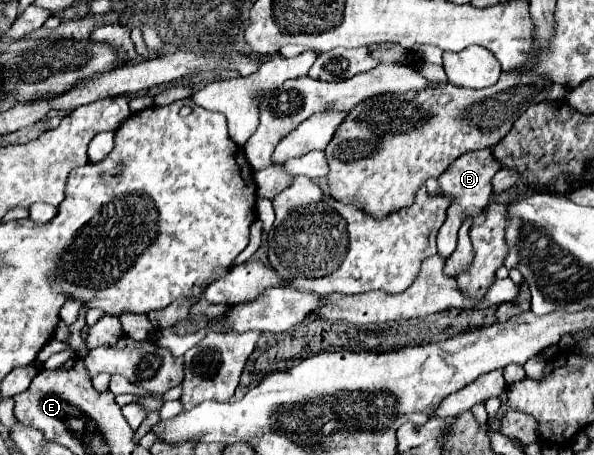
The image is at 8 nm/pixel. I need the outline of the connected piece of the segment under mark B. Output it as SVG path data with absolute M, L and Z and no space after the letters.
M480 149L480 151L470 151L470 153L464 153L462 157L458 157L450 165L450 169L438 179L438 183L442 185L444 197L454 199L454 203L448 207L446 221L444 221L444 225L440 227L440 233L438 233L438 253L440 255L450 257L450 253L456 249L456 237L458 237L458 227L460 227L462 219L464 217L476 217L490 203L490 197L492 197L490 179L494 177L494 173L500 167L502 165L498 165L498 161L490 153L490 149Z

